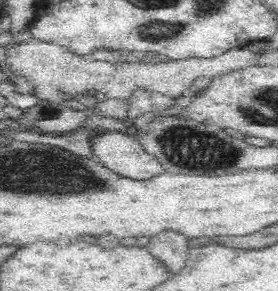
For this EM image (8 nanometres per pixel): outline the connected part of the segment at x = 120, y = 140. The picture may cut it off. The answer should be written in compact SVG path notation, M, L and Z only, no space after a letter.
M108 131L92 141L94 158L107 170L124 178L146 180L165 169L158 159L144 151L134 134Z

